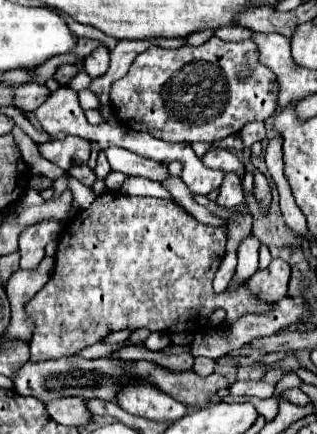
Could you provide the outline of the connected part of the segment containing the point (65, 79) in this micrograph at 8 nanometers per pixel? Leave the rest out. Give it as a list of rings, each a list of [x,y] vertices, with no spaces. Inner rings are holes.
[[[62,64],[62,66],[58,66],[58,70],[56,70],[56,74],[54,74],[54,80],[56,80],[60,86],[68,86],[68,84],[70,84],[70,80],[72,80],[78,72],[80,72],[80,70],[78,70],[78,66]]]

